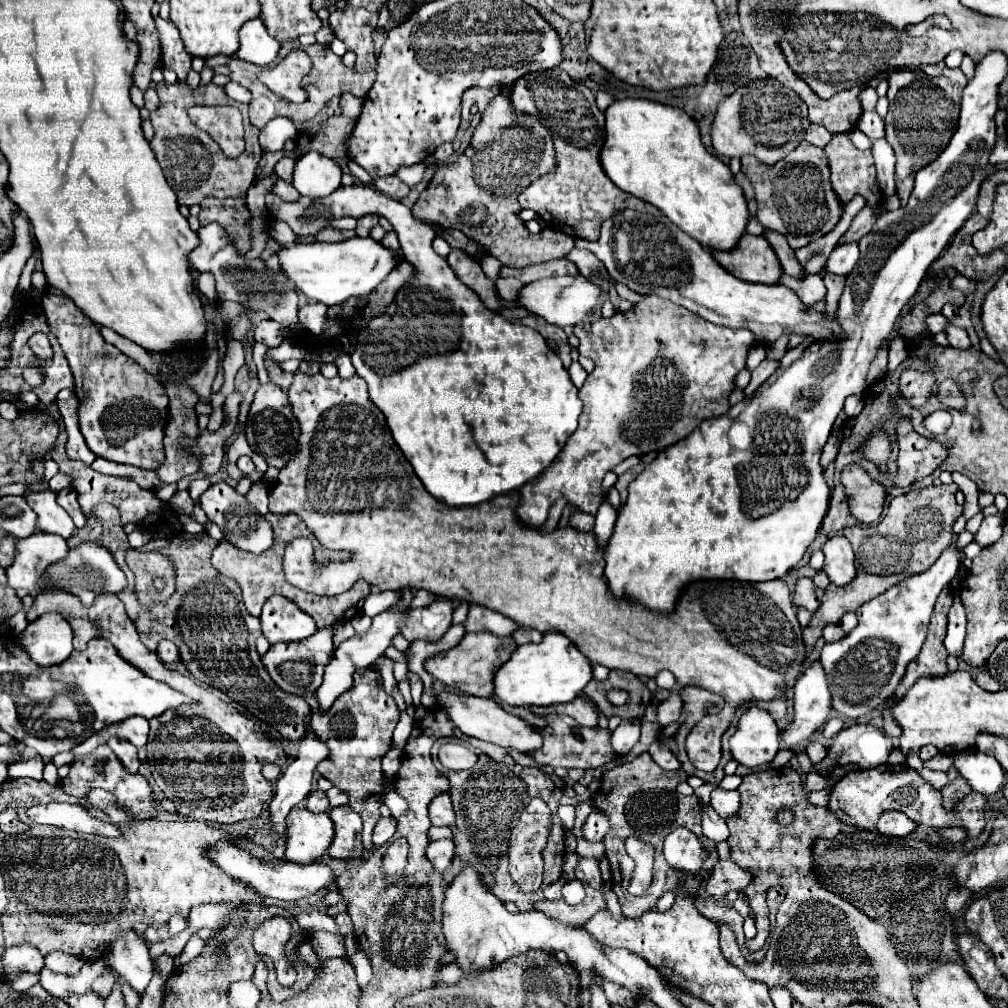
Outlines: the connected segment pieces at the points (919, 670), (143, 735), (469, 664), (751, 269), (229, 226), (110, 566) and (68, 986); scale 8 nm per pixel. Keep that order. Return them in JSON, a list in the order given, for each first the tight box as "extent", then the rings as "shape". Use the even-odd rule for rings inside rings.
[{"extent":[896,587,952,697],"shape":[[[944,587],[936,601],[930,631],[922,645],[922,651],[914,661],[908,663],[906,675],[896,689],[896,697],[902,697],[914,685],[914,681],[922,675],[946,675],[948,673],[948,667],[946,667],[948,653],[944,649],[944,637],[946,637],[946,615],[950,611],[950,605],[952,605],[952,593],[950,593],[950,587]]]},{"extent":[72,717,148,761],"shape":[[[128,717],[120,723],[112,723],[100,731],[96,731],[94,735],[90,735],[88,739],[84,739],[82,743],[78,743],[74,749],[72,749],[72,755],[74,755],[74,761],[80,759],[80,757],[86,757],[90,753],[94,753],[96,747],[100,745],[106,745],[108,739],[112,737],[120,737],[128,743],[134,743],[136,747],[142,747],[148,739],[148,721],[144,717]]]},{"extent":[426,631,516,697],"shape":[[[476,631],[476,633],[466,633],[464,639],[444,651],[438,653],[434,657],[430,657],[426,661],[426,669],[428,673],[432,673],[438,681],[442,681],[446,687],[454,689],[454,691],[462,691],[468,695],[476,695],[476,697],[492,697],[492,685],[490,685],[490,675],[494,673],[494,669],[498,669],[506,659],[510,659],[510,655],[516,649],[516,641],[512,635],[508,637],[498,637],[490,631]]]},{"extent":[710,233,782,285],"shape":[[[744,233],[734,251],[710,249],[710,253],[726,271],[742,281],[774,285],[782,273],[776,253],[762,235]]]},{"extent":[200,197,250,255],"shape":[[[206,197],[200,203],[200,225],[208,225],[216,221],[222,225],[222,229],[232,239],[238,255],[244,255],[250,249],[250,231],[248,231],[248,219],[250,213],[246,209],[244,199],[216,199]]]},{"extent":[36,543,126,605],"shape":[[[82,543],[74,549],[70,549],[68,559],[52,563],[48,567],[48,571],[42,573],[36,587],[44,589],[44,587],[50,587],[50,585],[56,585],[64,591],[70,591],[70,593],[78,595],[84,605],[92,605],[94,597],[100,595],[100,593],[118,593],[118,591],[122,591],[126,587],[126,577],[120,571],[120,567],[114,563],[112,555],[104,547],[94,545],[94,543]]]},{"extent":[40,959,106,999],"shape":[[[104,959],[86,961],[84,967],[76,975],[56,973],[56,971],[50,971],[48,967],[44,967],[40,971],[40,985],[50,995],[56,995],[58,999],[66,999],[70,993],[84,995],[88,991],[88,987],[94,983],[94,979],[102,973],[104,967],[106,967],[106,961]]]}]

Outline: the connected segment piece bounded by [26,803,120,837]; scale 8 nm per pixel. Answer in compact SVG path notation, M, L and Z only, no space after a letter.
M70 803L34 805L26 813L34 823L44 823L44 825L60 827L60 829L70 829L78 833L94 833L104 837L120 835L120 829L116 825L92 817L90 811L78 803L76 805L70 805Z

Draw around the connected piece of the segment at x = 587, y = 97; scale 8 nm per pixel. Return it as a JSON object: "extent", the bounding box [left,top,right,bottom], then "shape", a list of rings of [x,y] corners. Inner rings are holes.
{"extent":[510,67,658,241],"shape":[[[554,67],[550,71],[522,75],[512,85],[510,101],[516,111],[538,117],[540,123],[550,129],[550,135],[556,135],[556,167],[554,171],[538,177],[520,193],[518,203],[524,209],[536,211],[552,229],[588,241],[596,241],[600,237],[600,223],[610,219],[614,211],[658,211],[654,205],[618,189],[602,171],[600,149],[606,135],[604,113],[596,107],[594,93],[586,85],[574,81],[566,71]]]}

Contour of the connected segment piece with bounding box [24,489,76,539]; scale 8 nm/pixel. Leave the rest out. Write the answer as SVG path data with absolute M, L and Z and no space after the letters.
M40 491L40 493L26 493L26 501L38 515L38 529L44 533L54 533L64 539L70 539L74 533L74 523L70 515L58 505L54 491Z

